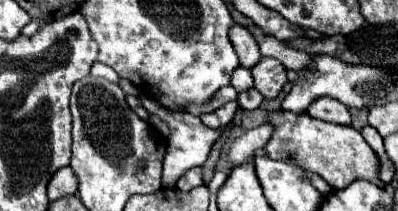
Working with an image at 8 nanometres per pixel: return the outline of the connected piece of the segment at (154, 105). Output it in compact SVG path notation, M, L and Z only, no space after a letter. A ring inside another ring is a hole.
M141 94L139 100L141 100L143 108L145 108L149 114L159 116L159 118L169 126L169 130L171 130L169 146L167 146L167 162L165 162L165 166L163 166L163 184L175 184L177 178L179 178L185 170L189 170L189 168L193 168L193 166L205 164L211 146L213 146L215 140L223 134L223 130L211 130L211 128L203 126L203 122L201 122L197 116L189 114L189 112L173 112L173 110L167 110L161 102L157 102L155 98L149 98L149 96L145 96L145 94Z

